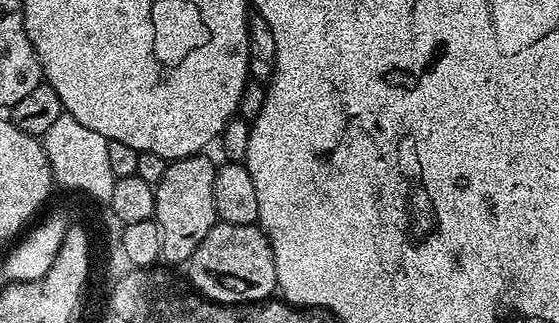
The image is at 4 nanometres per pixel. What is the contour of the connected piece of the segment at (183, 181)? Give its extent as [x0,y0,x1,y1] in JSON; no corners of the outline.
[154,153,217,264]

